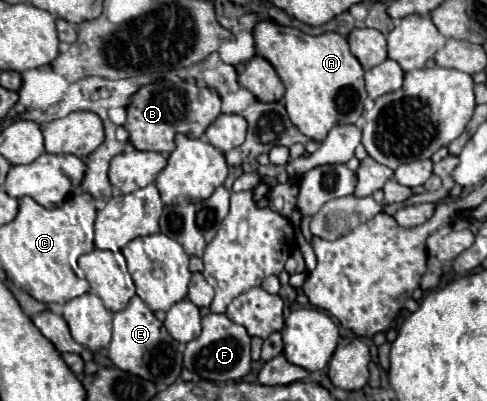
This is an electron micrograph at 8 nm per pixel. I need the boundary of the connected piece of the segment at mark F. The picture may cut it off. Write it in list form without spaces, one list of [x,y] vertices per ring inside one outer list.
[[[208,314],[202,318],[202,334],[186,344],[184,366],[202,380],[234,382],[250,372],[250,334],[244,326],[232,322],[226,314]]]

